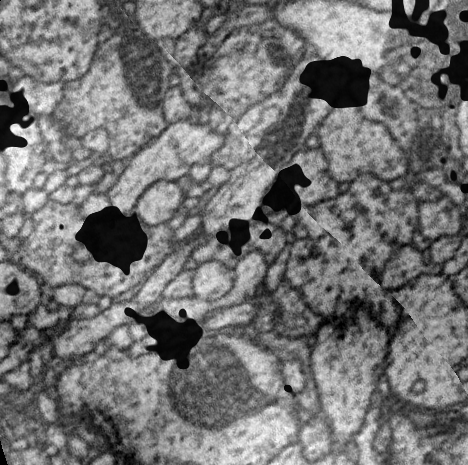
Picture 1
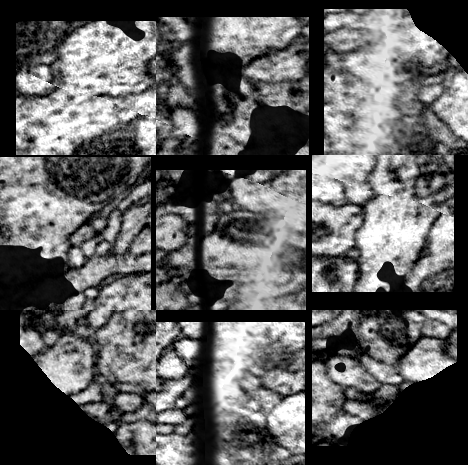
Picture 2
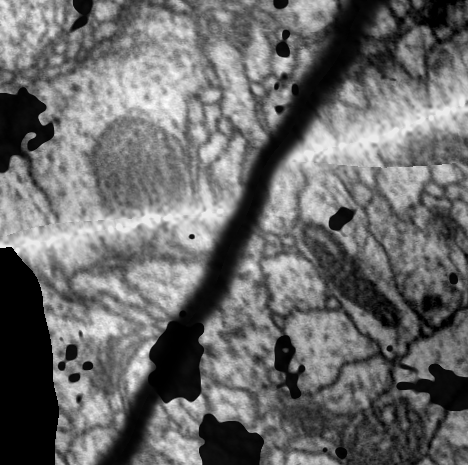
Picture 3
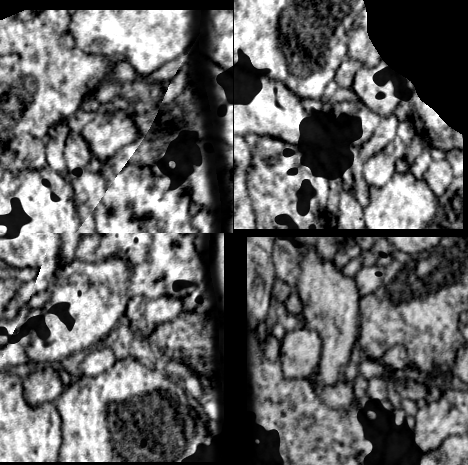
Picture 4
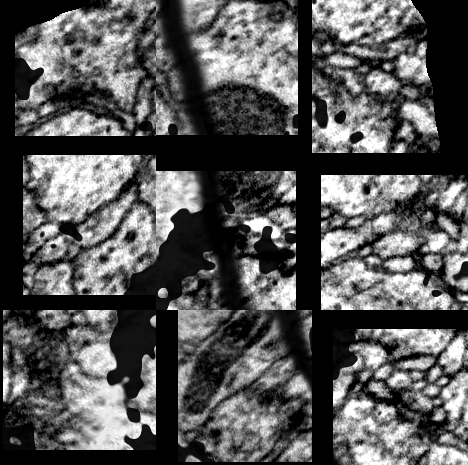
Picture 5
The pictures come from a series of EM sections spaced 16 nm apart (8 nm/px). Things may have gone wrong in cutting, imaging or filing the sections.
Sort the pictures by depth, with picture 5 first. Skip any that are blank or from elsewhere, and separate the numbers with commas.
5, 4, 3, 2, 1

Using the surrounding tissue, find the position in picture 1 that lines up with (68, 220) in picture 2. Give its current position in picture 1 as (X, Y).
(148, 365)

